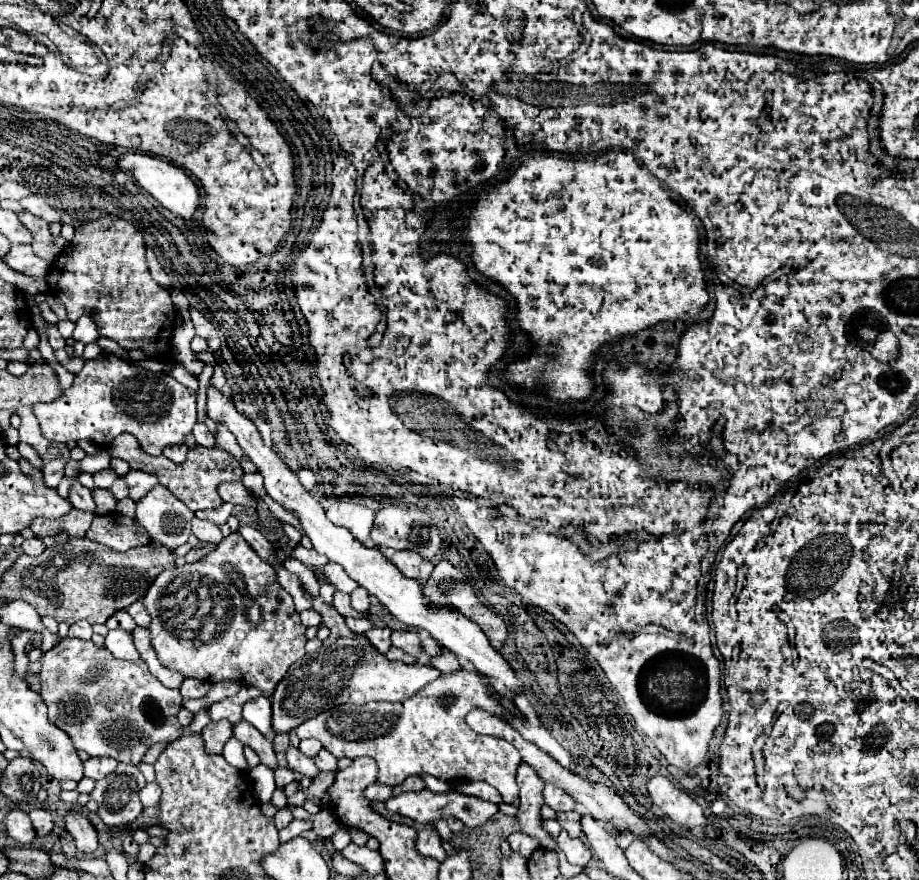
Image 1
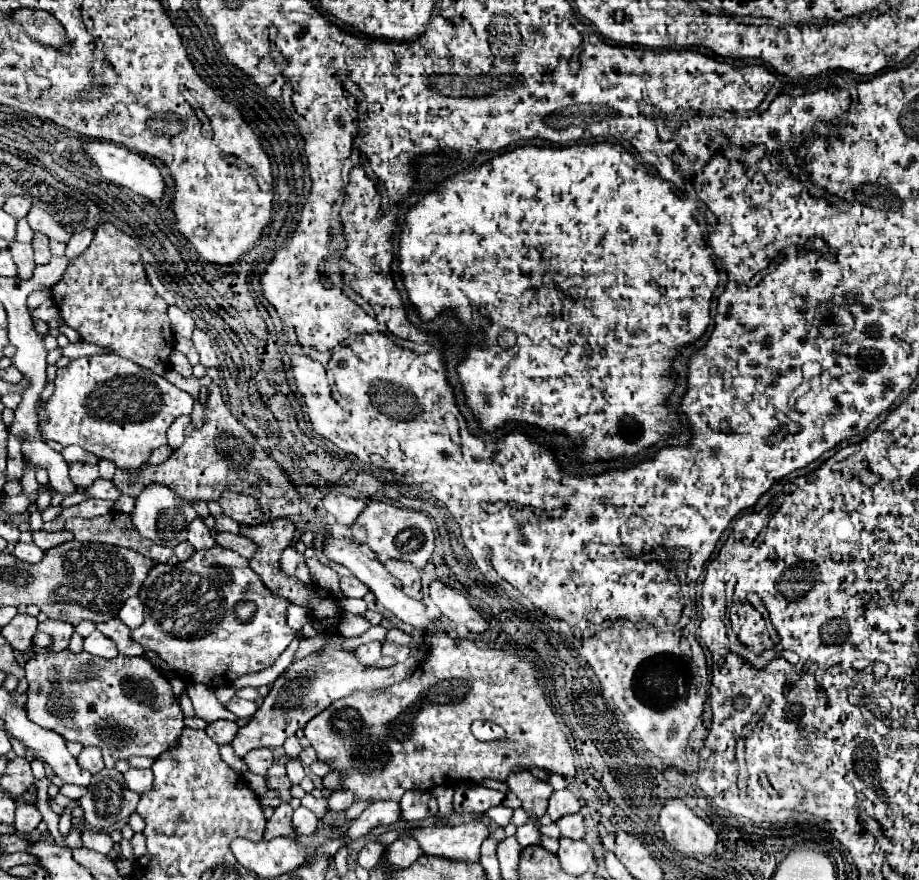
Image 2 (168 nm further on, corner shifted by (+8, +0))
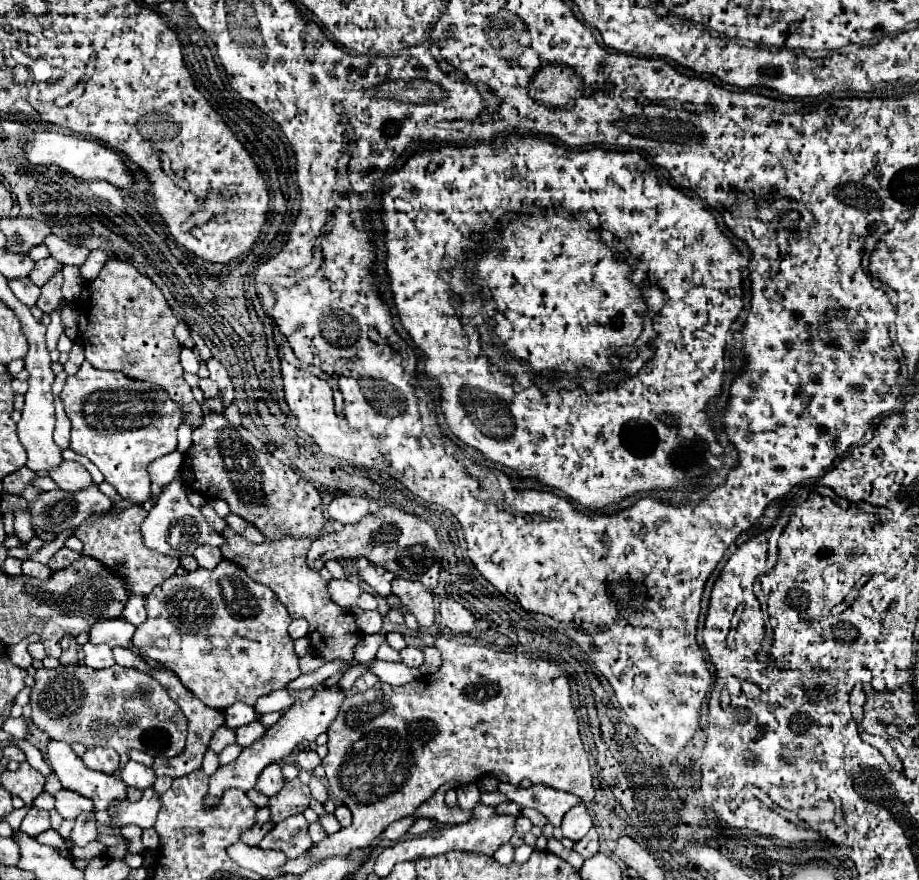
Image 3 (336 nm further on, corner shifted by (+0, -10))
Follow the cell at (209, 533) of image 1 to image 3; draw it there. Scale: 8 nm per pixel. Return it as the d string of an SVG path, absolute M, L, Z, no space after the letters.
M198 546L198 550L194 550L194 558L198 560L200 568L214 570L222 560L222 554L220 554L220 548L216 546Z

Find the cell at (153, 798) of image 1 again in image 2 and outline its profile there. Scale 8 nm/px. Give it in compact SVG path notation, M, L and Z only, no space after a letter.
M130 768L126 774L126 784L130 790L138 792L138 794L146 794L152 788L152 772L150 770L138 770L138 768Z

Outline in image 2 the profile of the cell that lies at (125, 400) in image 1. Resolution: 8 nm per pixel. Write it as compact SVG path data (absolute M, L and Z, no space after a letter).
M104 354L104 356L90 356L90 358L76 358L70 360L66 368L58 368L54 380L54 394L36 406L38 414L38 432L44 442L60 442L62 446L78 444L90 454L98 458L114 460L118 468L138 468L144 464L152 450L166 444L166 430L178 416L190 416L194 408L194 400L188 392L176 388L162 376L140 368L138 364L118 356L118 354Z

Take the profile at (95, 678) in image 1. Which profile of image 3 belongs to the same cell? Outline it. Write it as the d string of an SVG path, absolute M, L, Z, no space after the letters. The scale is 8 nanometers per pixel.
M84 664L58 666L54 670L38 670L36 684L30 694L32 706L32 722L36 728L46 732L52 740L62 740L66 744L82 742L86 748L90 746L106 746L114 748L122 758L130 748L142 750L150 756L180 756L186 744L186 718L176 706L176 702L162 690L162 686L146 672L138 672L134 668L112 666L108 670L94 670Z

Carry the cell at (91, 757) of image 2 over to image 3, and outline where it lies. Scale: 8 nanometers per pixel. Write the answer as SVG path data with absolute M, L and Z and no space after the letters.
M96 746L96 748L88 748L82 756L84 764L92 770L102 770L104 774L114 774L116 768L120 766L120 756L116 754L116 750L112 748L102 748L102 746Z

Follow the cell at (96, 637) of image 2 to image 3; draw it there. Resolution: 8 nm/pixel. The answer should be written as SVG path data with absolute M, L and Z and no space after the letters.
M84 644L84 664L90 666L90 668L96 668L96 670L102 670L102 668L110 668L114 666L114 658L112 658L112 650L106 646L106 644Z

